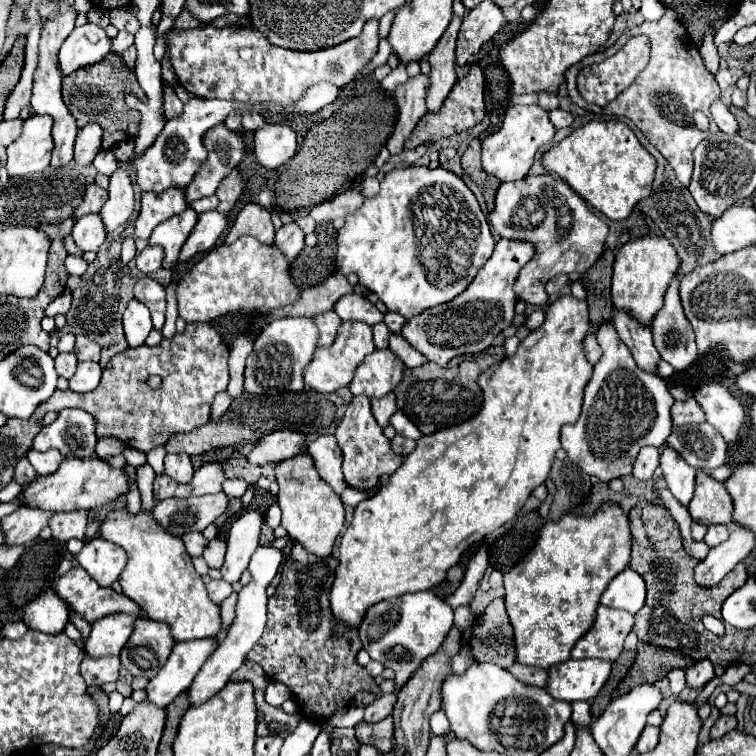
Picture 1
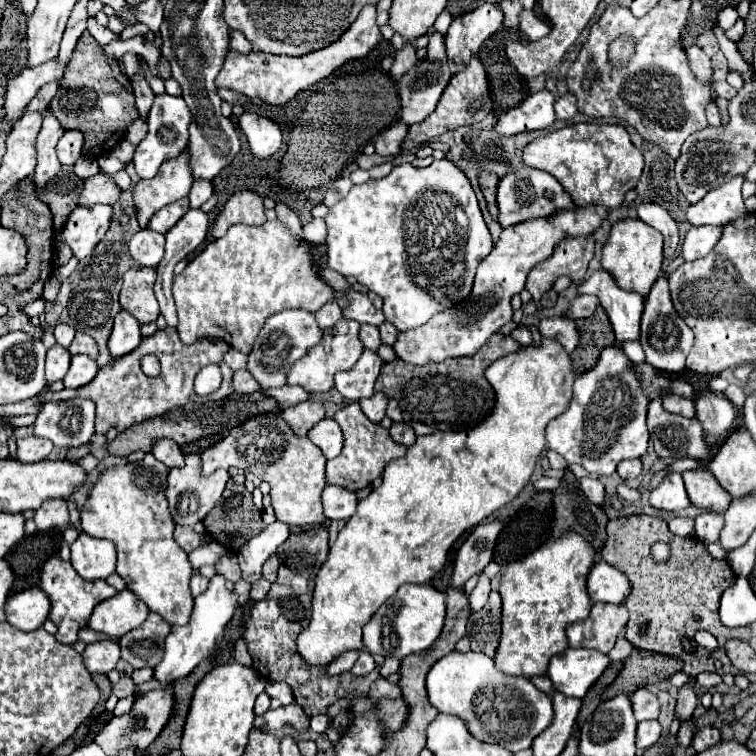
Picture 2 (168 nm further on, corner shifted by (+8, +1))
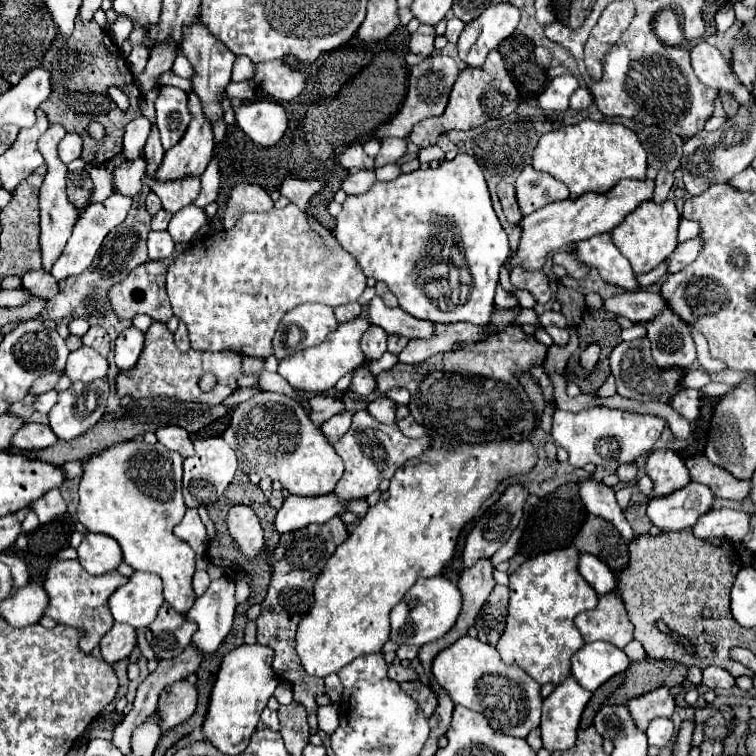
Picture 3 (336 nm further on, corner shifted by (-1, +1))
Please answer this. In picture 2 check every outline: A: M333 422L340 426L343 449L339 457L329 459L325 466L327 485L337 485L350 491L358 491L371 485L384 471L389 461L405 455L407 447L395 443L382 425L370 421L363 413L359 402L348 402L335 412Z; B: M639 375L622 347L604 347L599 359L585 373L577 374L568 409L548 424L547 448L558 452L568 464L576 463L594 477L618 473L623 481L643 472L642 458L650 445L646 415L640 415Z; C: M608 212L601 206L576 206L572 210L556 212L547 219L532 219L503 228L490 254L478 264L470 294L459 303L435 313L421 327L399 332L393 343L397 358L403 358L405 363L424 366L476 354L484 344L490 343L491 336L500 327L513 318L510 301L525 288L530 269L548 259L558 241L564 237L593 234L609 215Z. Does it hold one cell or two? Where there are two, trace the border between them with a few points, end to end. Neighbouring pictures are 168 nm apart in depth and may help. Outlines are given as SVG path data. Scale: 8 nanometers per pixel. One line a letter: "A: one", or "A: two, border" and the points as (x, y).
A: one
B: two, border (639, 458), (624, 459), (616, 467), (617, 470)
C: one

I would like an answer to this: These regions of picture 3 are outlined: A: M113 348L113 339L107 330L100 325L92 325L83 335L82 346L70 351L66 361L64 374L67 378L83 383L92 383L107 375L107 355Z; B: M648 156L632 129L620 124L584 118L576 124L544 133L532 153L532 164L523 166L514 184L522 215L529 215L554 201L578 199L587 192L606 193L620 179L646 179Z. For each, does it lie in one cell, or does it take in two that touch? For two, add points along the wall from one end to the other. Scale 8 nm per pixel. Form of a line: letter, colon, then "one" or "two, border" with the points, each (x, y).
A: two, border (82, 345), (92, 346), (105, 357)
B: two, border (532, 164), (537, 170), (543, 170), (562, 182), (567, 187), (570, 197)

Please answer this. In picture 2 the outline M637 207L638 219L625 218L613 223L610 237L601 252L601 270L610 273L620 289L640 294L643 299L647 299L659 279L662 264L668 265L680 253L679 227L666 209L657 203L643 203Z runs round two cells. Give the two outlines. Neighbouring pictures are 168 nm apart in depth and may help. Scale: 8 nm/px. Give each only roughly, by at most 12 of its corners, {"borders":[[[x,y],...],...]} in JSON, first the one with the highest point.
{"borders":[[[657,203],[638,205],[638,217],[663,235],[663,263],[680,253],[679,227]],[[613,223],[601,270],[647,299],[663,266],[662,233]]]}

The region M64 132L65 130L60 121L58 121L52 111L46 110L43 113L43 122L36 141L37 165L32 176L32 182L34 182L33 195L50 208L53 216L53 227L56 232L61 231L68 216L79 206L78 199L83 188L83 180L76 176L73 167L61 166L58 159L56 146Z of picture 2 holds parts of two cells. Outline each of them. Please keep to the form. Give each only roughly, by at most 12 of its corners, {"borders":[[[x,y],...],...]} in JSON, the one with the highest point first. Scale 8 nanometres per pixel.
{"borders":[[[52,111],[43,113],[32,182],[45,186],[61,170],[56,146],[64,135]],[[71,166],[33,195],[50,208],[56,232],[78,207],[83,180]]]}

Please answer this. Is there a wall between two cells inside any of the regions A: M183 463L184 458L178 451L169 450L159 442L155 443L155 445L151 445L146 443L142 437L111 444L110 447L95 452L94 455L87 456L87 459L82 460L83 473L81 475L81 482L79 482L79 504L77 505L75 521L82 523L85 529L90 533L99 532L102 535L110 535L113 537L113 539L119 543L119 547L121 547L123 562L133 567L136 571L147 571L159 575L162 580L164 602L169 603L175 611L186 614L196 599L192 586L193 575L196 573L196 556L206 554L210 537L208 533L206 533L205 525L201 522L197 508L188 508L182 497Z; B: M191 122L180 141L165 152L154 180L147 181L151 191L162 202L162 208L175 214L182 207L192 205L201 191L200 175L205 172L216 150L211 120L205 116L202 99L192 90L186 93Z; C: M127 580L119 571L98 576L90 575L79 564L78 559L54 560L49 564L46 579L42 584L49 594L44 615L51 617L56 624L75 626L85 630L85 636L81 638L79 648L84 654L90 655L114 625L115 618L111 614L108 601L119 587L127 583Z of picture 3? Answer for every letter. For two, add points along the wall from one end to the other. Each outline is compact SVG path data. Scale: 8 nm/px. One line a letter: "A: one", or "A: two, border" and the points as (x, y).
A: two, border (188, 508), (184, 512), (182, 519), (172, 529), (172, 532), (182, 539), (196, 555)
B: two, border (199, 176), (188, 175), (182, 178), (155, 179)
C: one

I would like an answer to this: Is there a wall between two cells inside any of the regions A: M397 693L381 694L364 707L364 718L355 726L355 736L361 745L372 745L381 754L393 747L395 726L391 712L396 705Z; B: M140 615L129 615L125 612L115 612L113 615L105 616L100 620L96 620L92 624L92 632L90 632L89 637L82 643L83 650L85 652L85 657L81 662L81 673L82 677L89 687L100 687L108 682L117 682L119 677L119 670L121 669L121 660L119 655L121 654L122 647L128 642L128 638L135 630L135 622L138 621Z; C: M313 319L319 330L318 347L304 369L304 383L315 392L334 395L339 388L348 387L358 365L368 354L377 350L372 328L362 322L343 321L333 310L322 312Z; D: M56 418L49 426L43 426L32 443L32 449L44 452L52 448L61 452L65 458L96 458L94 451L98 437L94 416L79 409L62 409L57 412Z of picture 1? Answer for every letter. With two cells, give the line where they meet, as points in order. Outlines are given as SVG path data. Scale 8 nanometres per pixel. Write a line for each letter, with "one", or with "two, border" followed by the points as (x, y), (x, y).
A: two, border (390, 715), (386, 715), (378, 721), (363, 720)
B: two, border (85, 655), (94, 657), (110, 654), (118, 655)
C: two, border (342, 320), (331, 343), (318, 347)
D: one

